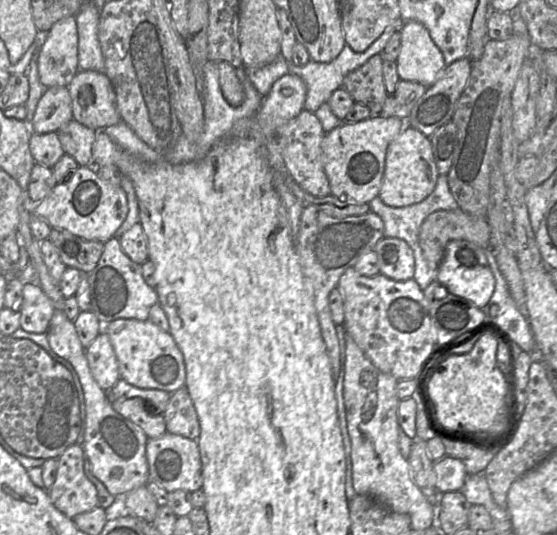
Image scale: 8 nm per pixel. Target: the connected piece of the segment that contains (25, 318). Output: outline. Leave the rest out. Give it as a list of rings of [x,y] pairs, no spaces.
[[[39,284],[23,285],[19,310],[20,328],[34,334],[47,333],[56,308]]]

